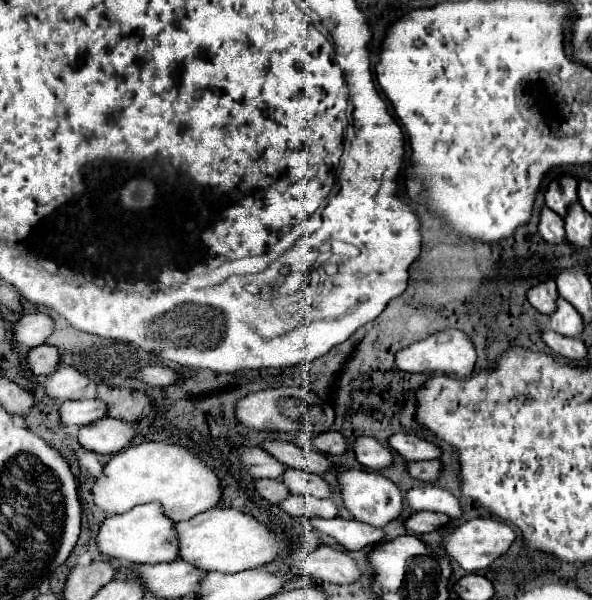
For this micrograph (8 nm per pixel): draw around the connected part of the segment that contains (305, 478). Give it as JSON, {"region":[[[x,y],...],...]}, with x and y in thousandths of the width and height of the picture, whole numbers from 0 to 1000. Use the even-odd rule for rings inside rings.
{"region":[[[486,782],[476,802],[486,808],[490,822],[524,825],[524,828],[541,828],[541,832],[557,832],[564,825],[561,808],[544,792],[517,788],[507,782]]]}

